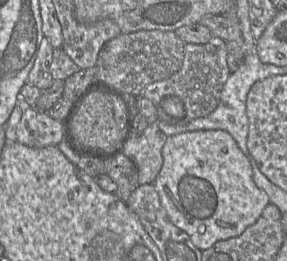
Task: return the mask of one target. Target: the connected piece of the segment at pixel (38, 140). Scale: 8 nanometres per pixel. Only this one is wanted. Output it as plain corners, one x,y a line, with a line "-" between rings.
29,107
17,125
16,137
19,143
29,147
58,146
63,140
62,121
53,119
47,112

